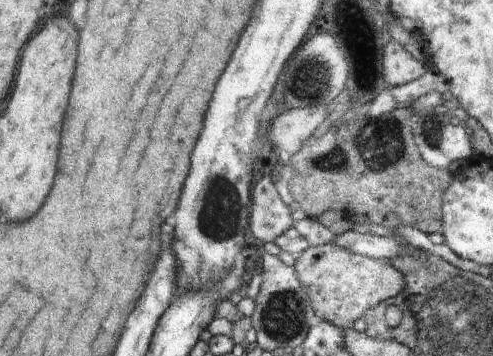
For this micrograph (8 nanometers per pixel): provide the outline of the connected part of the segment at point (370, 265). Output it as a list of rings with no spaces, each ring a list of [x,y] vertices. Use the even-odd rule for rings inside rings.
[[[333,242],[307,247],[296,257],[293,267],[300,283],[308,291],[316,315],[339,328],[345,328],[347,322],[355,322],[372,306],[396,297],[405,288],[404,275],[388,260],[372,259],[345,250]]]

